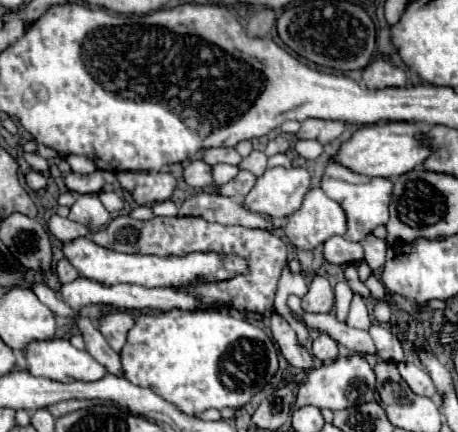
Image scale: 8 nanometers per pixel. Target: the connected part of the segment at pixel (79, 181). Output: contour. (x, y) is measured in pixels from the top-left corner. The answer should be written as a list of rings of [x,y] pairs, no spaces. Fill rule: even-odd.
[[[97,169],[95,173],[89,173],[89,175],[69,173],[65,177],[65,185],[69,191],[75,191],[75,193],[99,193],[103,189],[105,181],[101,177],[101,171]]]

